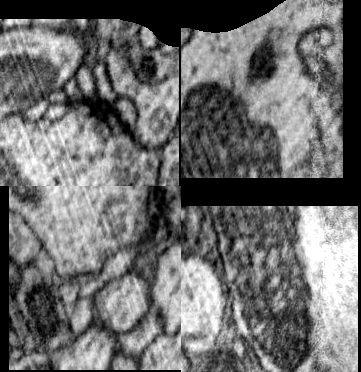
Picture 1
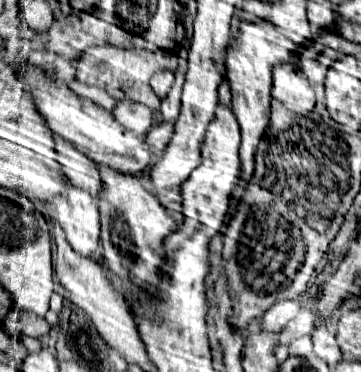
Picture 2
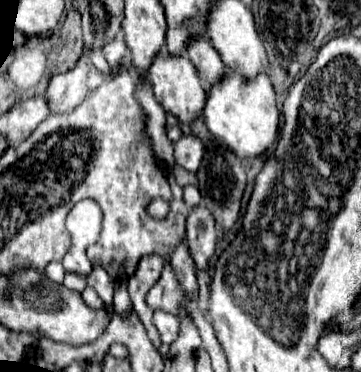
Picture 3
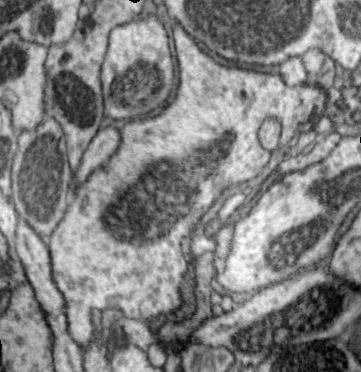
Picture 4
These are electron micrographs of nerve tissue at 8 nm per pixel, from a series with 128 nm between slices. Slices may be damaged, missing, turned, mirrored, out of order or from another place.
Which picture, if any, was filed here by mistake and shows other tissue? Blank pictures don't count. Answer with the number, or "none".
4

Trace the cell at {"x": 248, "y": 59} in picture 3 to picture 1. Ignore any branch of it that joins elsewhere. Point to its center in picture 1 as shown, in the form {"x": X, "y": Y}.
{"x": 168, "y": 359}

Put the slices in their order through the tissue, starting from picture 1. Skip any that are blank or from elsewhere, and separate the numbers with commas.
1, 3, 2

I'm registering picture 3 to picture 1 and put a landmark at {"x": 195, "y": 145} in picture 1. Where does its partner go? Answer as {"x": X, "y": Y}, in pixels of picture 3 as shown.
{"x": 235, "y": 235}

